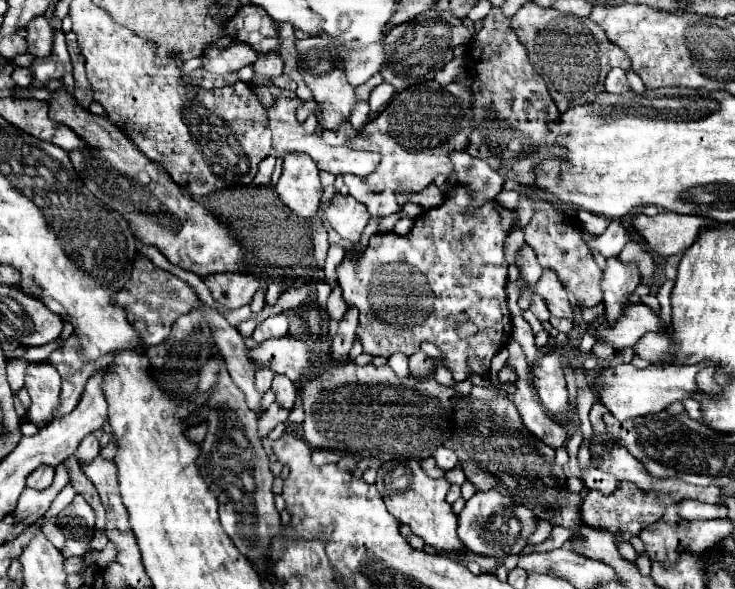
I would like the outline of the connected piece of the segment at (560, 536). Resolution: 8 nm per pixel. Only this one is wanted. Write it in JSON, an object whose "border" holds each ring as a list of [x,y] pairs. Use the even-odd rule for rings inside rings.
{"border":[[[554,528],[552,534],[550,534],[550,538],[544,542],[542,548],[550,548],[550,550],[554,550],[554,548],[564,546],[564,542],[568,542],[568,540],[570,540],[570,532],[568,532],[566,528]]]}

